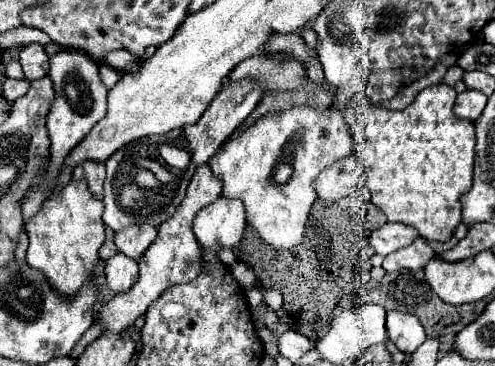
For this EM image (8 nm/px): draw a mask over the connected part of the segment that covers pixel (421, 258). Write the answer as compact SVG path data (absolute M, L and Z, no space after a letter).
M417 237L411 245L391 253L383 261L385 271L397 271L397 269L423 269L423 265L435 257L435 251L427 243L427 239Z

